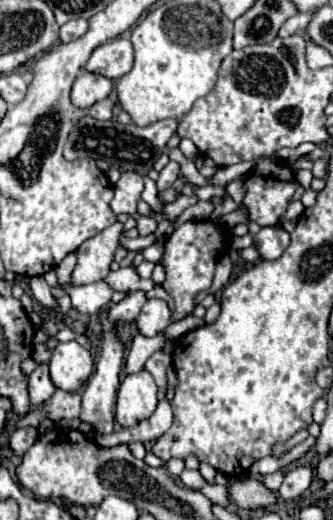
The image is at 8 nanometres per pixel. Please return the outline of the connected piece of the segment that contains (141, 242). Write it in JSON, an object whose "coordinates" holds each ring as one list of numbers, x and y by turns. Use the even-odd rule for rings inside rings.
{"coordinates":[[121,235,121,241,119,241,119,243,121,243,125,249,129,249,129,251,141,251,141,249,153,245,155,241,157,241,155,235,149,235,149,237,137,237,137,239,125,239,125,237]]}

